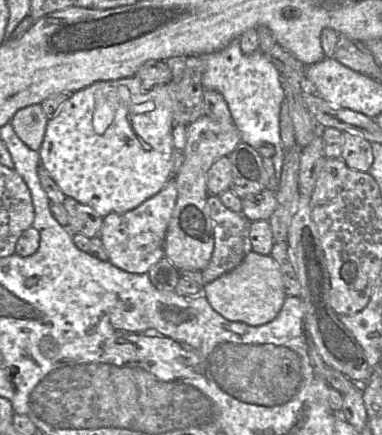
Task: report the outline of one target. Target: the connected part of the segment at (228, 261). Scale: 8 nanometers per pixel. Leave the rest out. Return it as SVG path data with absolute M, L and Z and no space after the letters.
M218 196L207 199L214 228L214 250L202 276L205 284L229 273L252 251L250 228L252 222L241 212L228 209Z

